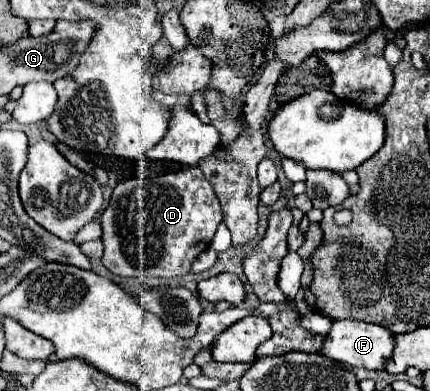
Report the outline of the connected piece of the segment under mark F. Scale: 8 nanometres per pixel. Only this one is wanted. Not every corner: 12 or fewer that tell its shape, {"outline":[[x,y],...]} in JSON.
{"outline":[[338,320],[322,354],[346,366],[382,370],[394,350],[388,328]]}

